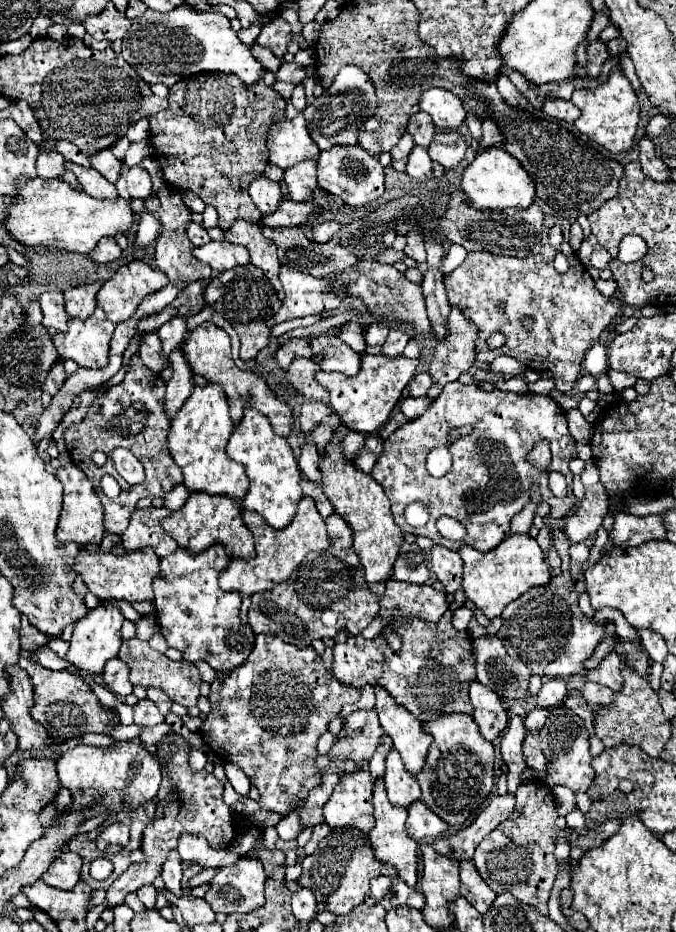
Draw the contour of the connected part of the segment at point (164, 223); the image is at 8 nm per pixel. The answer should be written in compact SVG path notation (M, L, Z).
M161 188L161 190L155 192L155 196L161 202L161 208L157 210L161 230L159 230L159 238L157 238L157 244L155 244L155 262L157 262L159 270L163 270L169 278L169 284L179 286L179 290L185 288L187 284L195 282L195 280L209 278L211 276L211 266L205 266L203 262L197 262L197 258L193 258L193 254L191 254L191 250L195 246L187 238L185 226L189 226L189 222L193 218L191 218L191 210L181 200L181 194L173 188Z

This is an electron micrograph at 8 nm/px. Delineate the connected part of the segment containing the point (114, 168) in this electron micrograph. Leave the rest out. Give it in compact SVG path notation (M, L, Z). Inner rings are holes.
M101 150L91 156L91 164L95 170L99 170L109 182L117 182L121 174L121 162L111 154L111 150Z

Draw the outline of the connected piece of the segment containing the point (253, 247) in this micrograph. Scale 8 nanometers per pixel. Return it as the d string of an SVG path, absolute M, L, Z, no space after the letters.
M237 220L233 224L233 228L225 232L225 240L231 244L241 244L251 252L251 264L265 272L265 276L273 284L277 296L283 300L283 288L279 282L281 262L277 256L277 246L261 234L261 226L249 224L245 220Z

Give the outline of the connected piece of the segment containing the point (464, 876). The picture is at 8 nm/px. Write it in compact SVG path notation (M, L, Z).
M461 862L461 890L459 890L459 894L463 898L467 898L481 914L485 914L489 910L489 906L493 904L493 898L497 896L485 884L485 880L479 876L473 862Z

